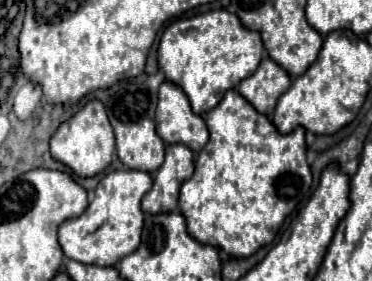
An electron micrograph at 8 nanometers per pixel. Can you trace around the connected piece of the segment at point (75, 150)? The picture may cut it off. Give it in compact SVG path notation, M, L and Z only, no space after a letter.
M89 100L77 114L61 122L61 126L51 136L51 154L77 176L95 176L111 164L115 154L115 134L101 100Z

